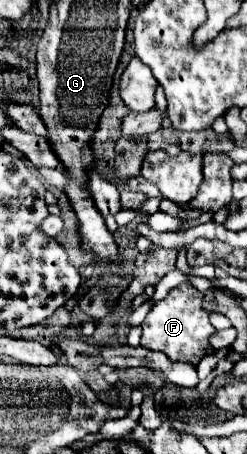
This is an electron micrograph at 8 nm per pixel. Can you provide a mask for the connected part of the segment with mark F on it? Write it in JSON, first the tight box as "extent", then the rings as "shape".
{"extent":[142,283,214,363],"shape":[[[182,283],[168,291],[168,295],[158,301],[152,311],[142,321],[142,347],[150,351],[162,351],[172,361],[192,361],[198,363],[202,351],[210,345],[208,337],[214,333],[214,327],[208,321],[208,313],[202,309],[202,293],[190,283]]]}

